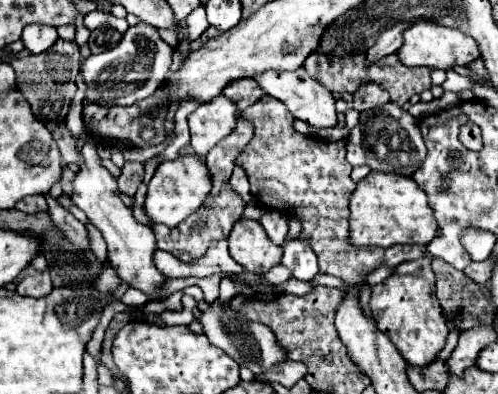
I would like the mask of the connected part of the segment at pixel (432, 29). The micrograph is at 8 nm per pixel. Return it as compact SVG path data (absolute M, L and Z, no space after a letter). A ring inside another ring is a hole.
M419 19L415 21L407 33L403 33L403 45L397 51L397 57L403 65L409 67L435 67L435 69L451 69L453 65L467 67L471 61L479 57L479 49L471 37L465 33L459 33L457 29L449 29L443 25L437 25L435 21Z

